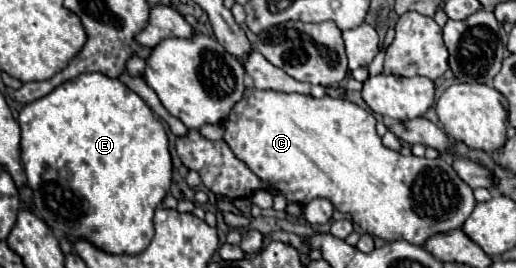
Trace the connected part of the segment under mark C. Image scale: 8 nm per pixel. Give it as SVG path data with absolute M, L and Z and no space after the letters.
M247 87L243 99L223 119L223 141L231 147L261 181L275 187L289 203L307 205L313 199L329 199L333 207L351 219L369 235L385 241L405 239L421 245L427 237L453 231L463 225L475 207L473 191L463 183L445 159L425 159L401 155L387 149L375 131L375 117L343 97L311 97L303 93L279 93L273 89Z

